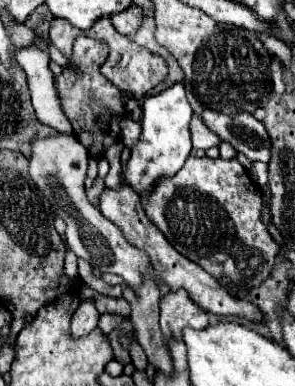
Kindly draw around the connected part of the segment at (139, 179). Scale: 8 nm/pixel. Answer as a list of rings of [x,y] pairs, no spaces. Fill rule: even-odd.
[[[176,82],[174,86],[166,88],[164,92],[156,96],[148,96],[142,106],[142,136],[140,142],[134,146],[130,160],[122,166],[124,170],[124,182],[132,184],[138,194],[148,192],[152,184],[160,176],[174,176],[186,162],[192,150],[192,138],[190,138],[190,120],[192,120],[192,106],[186,98],[186,88],[182,82]]]

